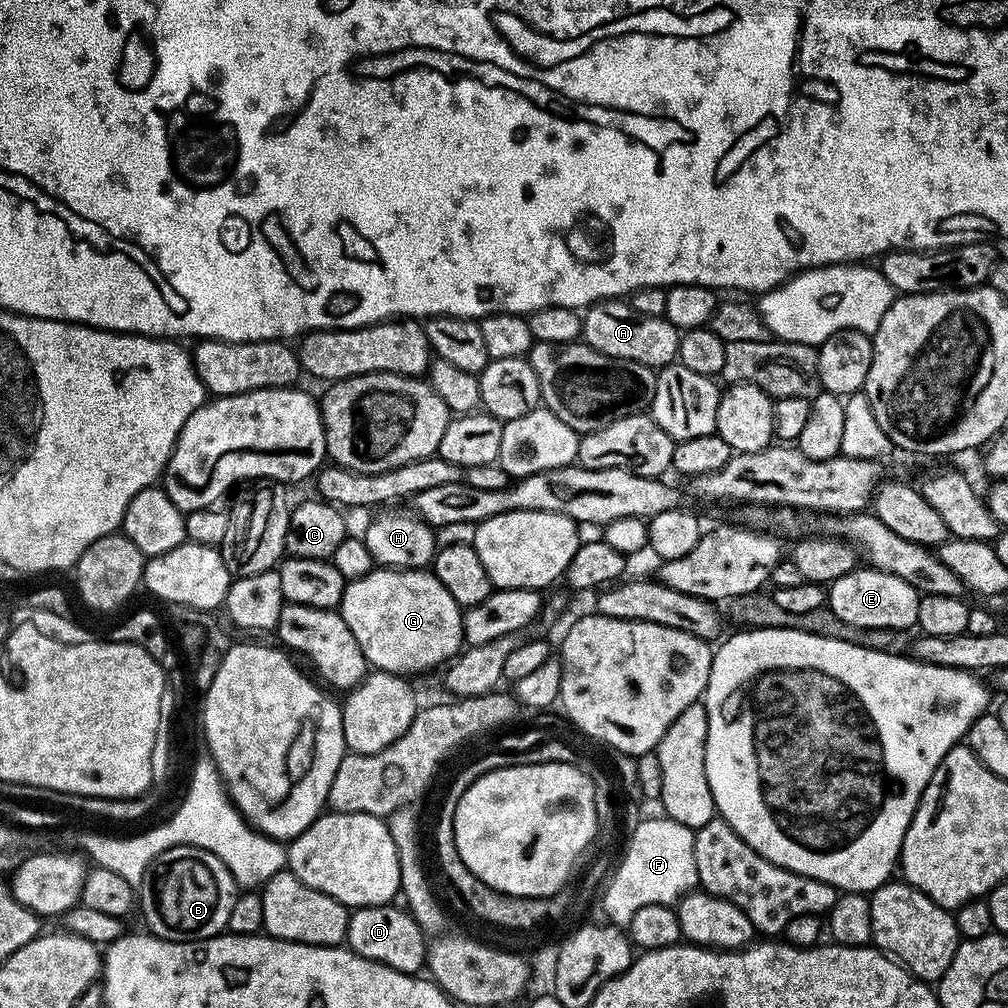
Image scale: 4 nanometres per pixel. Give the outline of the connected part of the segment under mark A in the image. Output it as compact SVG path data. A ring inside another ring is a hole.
M620 298L599 301L582 316L583 343L615 360L629 360L653 370L664 368L677 359L681 335L681 329L675 328L663 316L638 314L631 303Z

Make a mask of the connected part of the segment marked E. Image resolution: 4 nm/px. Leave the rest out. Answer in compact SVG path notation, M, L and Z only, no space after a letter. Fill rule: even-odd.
M871 566L857 567L855 572L848 572L838 578L826 592L826 604L842 622L859 628L895 628L908 630L916 624L918 602L921 593L910 582L894 574L879 572ZM911 626L911 627L910 627Z

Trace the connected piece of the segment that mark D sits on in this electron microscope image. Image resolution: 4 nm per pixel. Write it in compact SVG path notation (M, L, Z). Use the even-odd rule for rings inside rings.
M395 903L375 904L355 909L348 917L347 947L362 958L390 966L399 972L419 973L425 967L428 955L426 933L411 912L403 907L396 908Z

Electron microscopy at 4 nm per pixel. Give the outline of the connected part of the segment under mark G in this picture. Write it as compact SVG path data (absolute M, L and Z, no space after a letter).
M377 567L362 578L345 583L344 596L338 609L344 617L350 634L358 638L362 654L373 669L382 672L409 674L424 672L427 668L447 665L461 651L464 644L464 617L459 604L450 598L450 590L438 582L431 571L418 568Z

